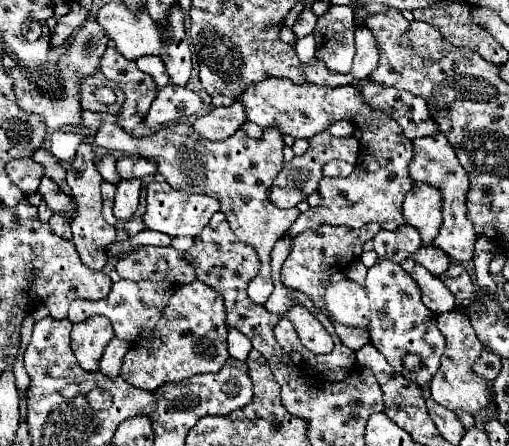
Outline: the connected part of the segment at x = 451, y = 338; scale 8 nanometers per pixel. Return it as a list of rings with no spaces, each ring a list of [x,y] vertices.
[[[445,312],[437,316],[437,326],[445,336],[447,344],[445,344],[445,354],[441,356],[441,366],[437,374],[431,378],[433,400],[445,408],[463,408],[463,410],[469,410],[471,414],[477,414],[481,408],[493,402],[491,388],[483,382],[483,378],[473,376],[473,370],[471,370],[471,366],[475,364],[475,358],[479,358],[483,350],[483,344],[477,338],[467,314],[463,316],[459,312]]]

